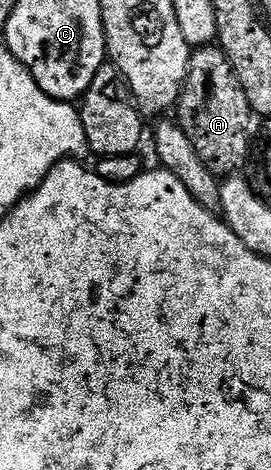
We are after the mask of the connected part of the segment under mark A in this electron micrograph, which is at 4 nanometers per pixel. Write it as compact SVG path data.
M202 46L192 51L191 70L183 84L183 93L179 95L178 112L177 122L185 130L189 142L193 142L197 158L209 166L216 178L236 175L251 148L253 113L222 48Z

